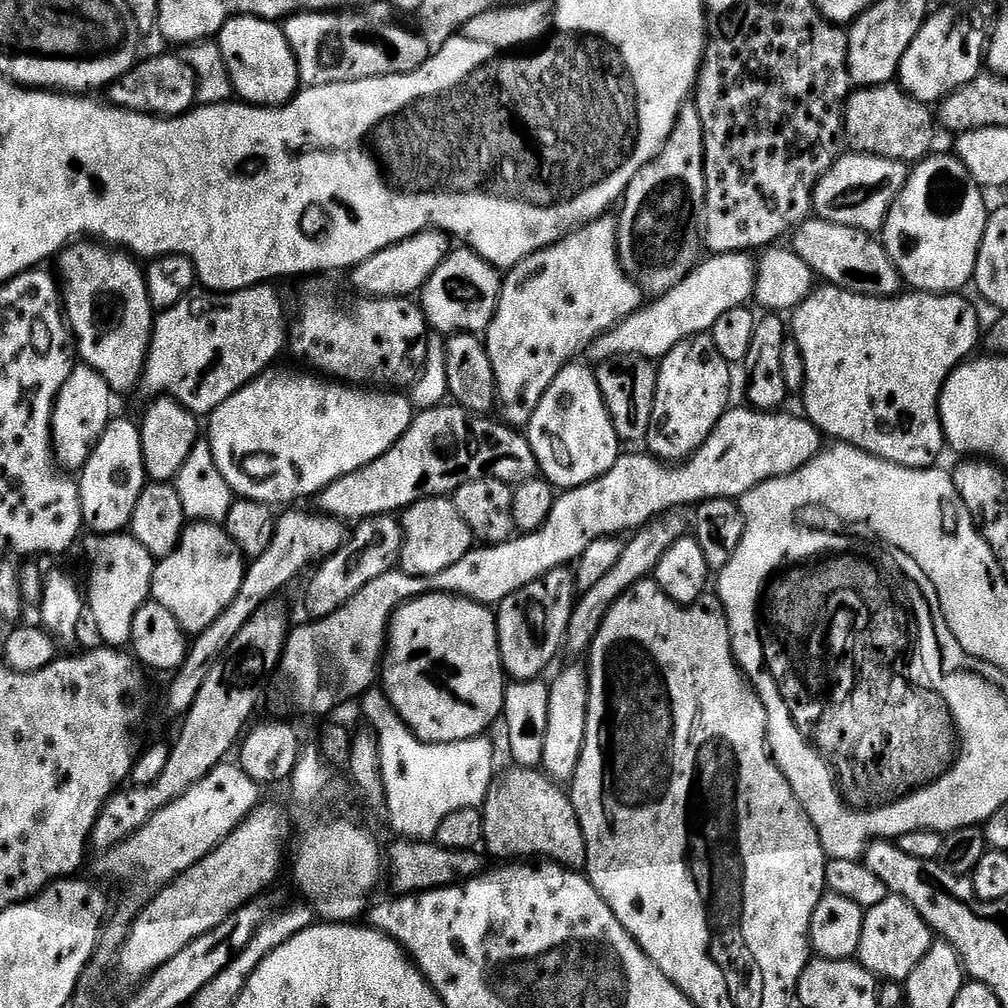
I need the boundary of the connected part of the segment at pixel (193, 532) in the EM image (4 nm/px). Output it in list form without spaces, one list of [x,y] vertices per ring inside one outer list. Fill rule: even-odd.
[[[192,522],[185,527],[173,552],[157,563],[151,599],[170,610],[186,633],[199,634],[234,602],[245,571],[246,558],[230,538],[227,528],[220,524]]]

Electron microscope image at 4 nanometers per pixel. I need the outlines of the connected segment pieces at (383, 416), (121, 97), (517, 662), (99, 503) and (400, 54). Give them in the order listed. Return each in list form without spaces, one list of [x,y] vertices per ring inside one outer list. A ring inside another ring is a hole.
[[[276,370],[263,372],[262,375],[251,380],[242,390],[238,390],[230,398],[226,398],[226,402],[222,402],[222,406],[218,406],[207,417],[206,439],[210,442],[214,462],[218,466],[218,470],[222,470],[222,478],[226,478],[226,482],[232,487],[232,491],[237,497],[245,500],[257,500],[273,506],[281,506],[280,504],[292,506],[295,505],[292,504],[295,500],[304,500],[307,496],[319,497],[320,491],[333,484],[338,478],[342,478],[346,474],[374,462],[374,458],[386,454],[386,450],[390,450],[390,446],[394,446],[394,442],[398,442],[398,438],[402,438],[402,434],[406,434],[406,430],[412,424],[414,405],[407,395],[401,394],[399,391],[369,390],[364,386],[349,386],[343,382],[329,382],[316,374],[308,375],[312,376],[284,376],[280,380]]]
[[[179,55],[176,56],[152,56],[149,60],[141,59],[137,64],[127,72],[120,80],[115,80],[109,84],[106,89],[107,103],[117,107],[124,108],[128,112],[141,112],[144,116],[182,116],[186,112],[191,112],[196,99],[196,75],[185,60]]]
[[[567,567],[555,568],[498,605],[496,633],[500,639],[500,662],[513,681],[543,677],[556,655],[561,655],[564,635],[578,599],[576,577]]]
[[[134,419],[108,421],[108,429],[100,435],[86,466],[79,473],[80,501],[84,527],[89,533],[104,536],[123,533],[131,525],[134,508],[146,483],[140,425]]]
[[[299,11],[285,19],[282,27],[298,62],[301,85],[313,88],[334,82],[354,82],[375,76],[401,76],[418,70],[428,61],[430,45],[419,31],[399,28],[396,22],[373,23],[343,11]]]

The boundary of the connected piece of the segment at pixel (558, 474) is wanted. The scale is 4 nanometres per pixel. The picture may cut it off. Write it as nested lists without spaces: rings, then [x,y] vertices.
[[[581,362],[566,365],[550,382],[550,390],[542,394],[542,402],[538,402],[538,410],[526,425],[526,435],[534,450],[534,458],[538,462],[543,479],[560,490],[577,488],[591,480],[597,480],[616,465],[616,459],[622,455],[622,441],[614,430],[610,414],[606,410],[606,402],[602,398],[602,390],[598,386],[595,371]]]

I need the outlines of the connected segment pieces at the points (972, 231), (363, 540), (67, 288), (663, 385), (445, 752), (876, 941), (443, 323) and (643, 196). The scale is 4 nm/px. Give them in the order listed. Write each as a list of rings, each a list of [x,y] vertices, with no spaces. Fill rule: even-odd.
[[[931,154],[921,160],[909,171],[908,181],[900,196],[892,203],[888,217],[882,229],[882,243],[890,254],[894,266],[904,278],[909,289],[917,292],[934,292],[937,294],[956,294],[973,283],[978,262],[978,250],[982,234],[986,234],[986,222],[990,211],[984,205],[985,193],[972,179],[955,154],[937,156]]]
[[[395,515],[371,516],[368,520],[359,521],[355,528],[345,544],[311,573],[312,581],[304,592],[304,608],[309,612],[309,617],[334,614],[334,610],[354,598],[362,586],[374,582],[374,578],[393,571],[399,565],[400,551],[404,545],[404,526]]]
[[[73,242],[59,253],[59,260],[64,315],[79,359],[98,370],[114,394],[139,389],[154,323],[144,268],[129,253],[103,242]]]
[[[711,335],[691,336],[688,340],[678,342],[674,350],[670,350],[659,361],[656,370],[656,393],[654,394],[654,414],[650,418],[650,430],[646,448],[657,460],[665,462],[683,462],[693,456],[710,438],[714,426],[730,407],[728,395],[732,392],[733,365],[728,363],[722,354],[718,354],[718,346],[714,346]]]
[[[383,687],[369,688],[362,703],[364,716],[368,719],[367,727],[378,738],[384,800],[388,804],[388,820],[397,837],[431,841],[446,814],[483,805],[494,777],[492,744],[487,735],[449,744],[427,744],[408,729],[406,722],[402,722],[386,699]]]
[[[889,894],[878,906],[867,909],[862,926],[858,962],[884,982],[902,982],[930,950],[934,933],[928,923],[900,896]]]
[[[467,246],[449,251],[448,257],[424,283],[418,303],[424,309],[424,318],[433,333],[484,334],[496,313],[500,301],[502,276],[488,261]]]
[[[689,102],[685,104],[684,109],[680,112],[680,117],[676,119],[674,130],[670,134],[670,138],[666,142],[666,146],[660,153],[654,157],[649,164],[642,166],[642,170],[638,170],[638,174],[634,174],[634,178],[630,182],[630,186],[624,191],[622,197],[622,205],[624,209],[618,212],[618,223],[616,226],[616,249],[620,255],[620,265],[622,270],[628,276],[629,280],[633,280],[640,287],[641,293],[645,297],[655,298],[665,296],[670,289],[678,286],[686,279],[691,272],[694,271],[696,265],[702,259],[702,253],[705,251],[704,243],[704,226],[706,223],[706,174],[704,173],[704,131],[702,130],[702,118],[698,114],[695,103]]]

